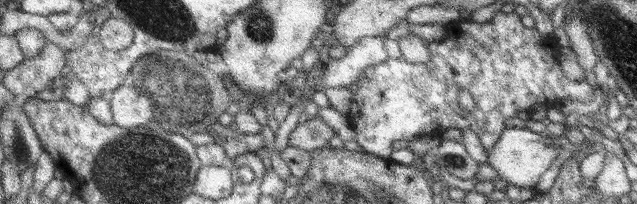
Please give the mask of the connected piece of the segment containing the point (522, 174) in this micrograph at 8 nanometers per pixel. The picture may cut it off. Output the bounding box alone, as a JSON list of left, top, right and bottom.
[487,122,566,188]

